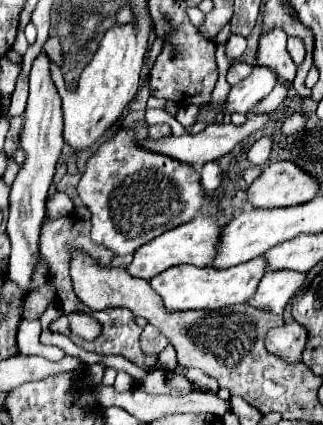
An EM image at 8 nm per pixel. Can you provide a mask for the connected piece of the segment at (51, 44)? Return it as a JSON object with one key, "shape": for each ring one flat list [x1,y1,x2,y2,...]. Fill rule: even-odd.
{"shape":[[49,36,43,46,43,50,50,56,55,64,61,66,63,63,63,54,61,44,57,37]]}

